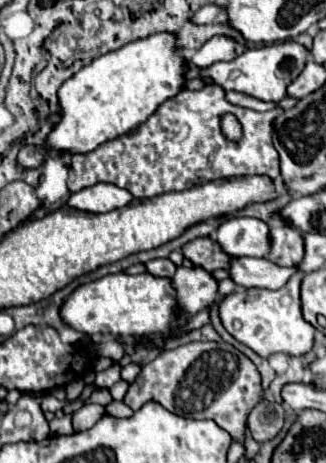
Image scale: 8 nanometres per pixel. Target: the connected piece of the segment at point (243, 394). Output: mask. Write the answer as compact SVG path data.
M191 342L185 346L179 346L175 350L163 350L153 362L141 368L141 374L137 376L135 384L129 386L125 394L125 404L131 410L139 410L147 402L157 402L169 412L183 416L183 418L195 418L195 420L213 420L217 426L221 426L225 432L231 434L231 438L243 442L243 432L247 424L247 414L251 408L263 398L261 396L261 376L255 368L255 364L245 358L239 350L225 342Z

